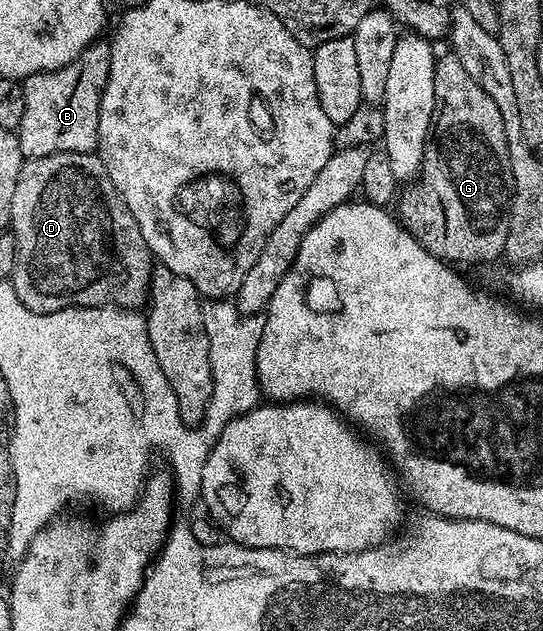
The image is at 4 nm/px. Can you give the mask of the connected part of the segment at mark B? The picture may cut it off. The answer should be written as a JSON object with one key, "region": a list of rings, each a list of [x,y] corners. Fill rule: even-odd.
{"region":[[[97,39],[87,45],[66,67],[23,78],[26,112],[18,130],[25,158],[49,157],[59,153],[91,153],[98,145],[98,115],[110,75],[111,44]]]}

